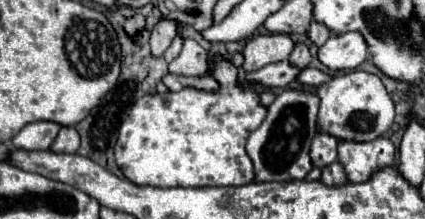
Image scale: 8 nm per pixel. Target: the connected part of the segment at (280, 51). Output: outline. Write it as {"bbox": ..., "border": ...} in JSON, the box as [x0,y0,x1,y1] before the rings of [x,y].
{"bbox":[242,34,294,72],"border":[[[258,34],[250,38],[242,50],[244,56],[244,70],[256,72],[266,64],[288,60],[294,42],[288,34]]]}

